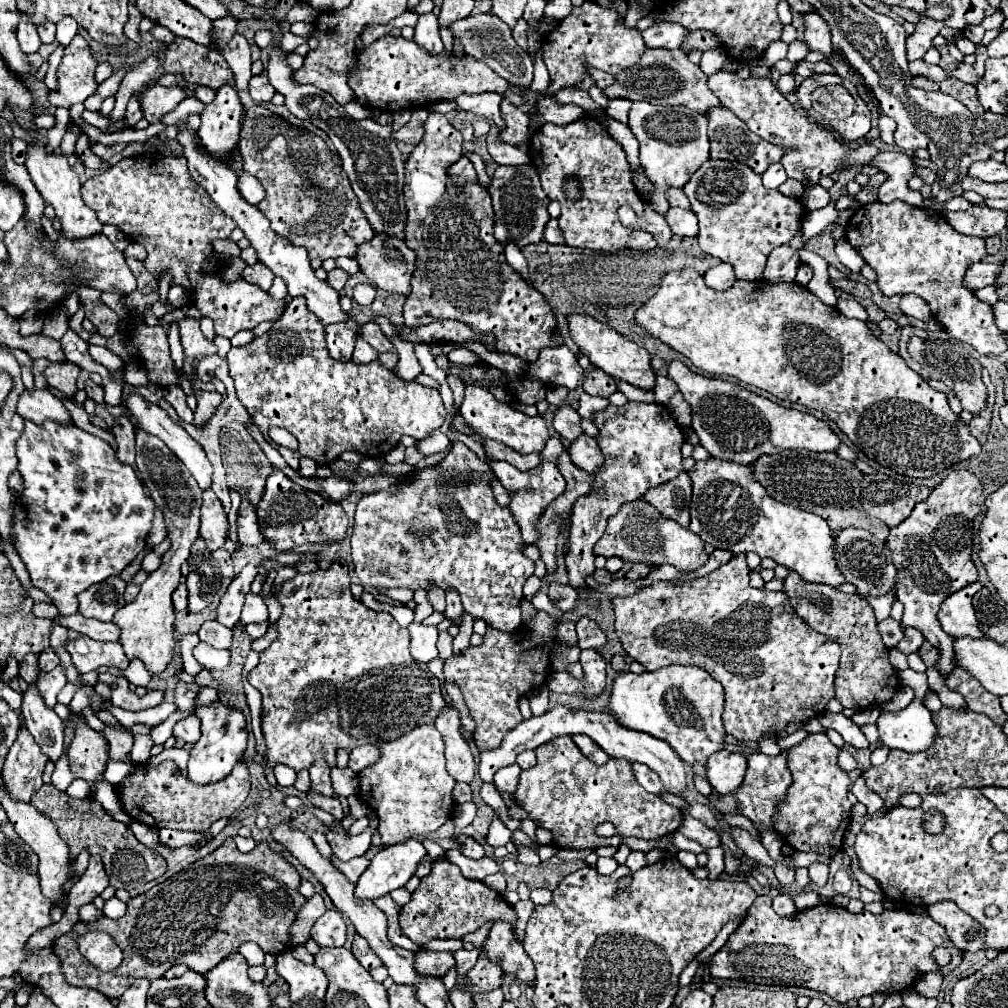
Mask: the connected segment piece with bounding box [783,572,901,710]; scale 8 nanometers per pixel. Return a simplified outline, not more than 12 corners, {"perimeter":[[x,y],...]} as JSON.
{"perimeter":[[789,572],[795,614],[841,646],[835,698],[867,710],[899,692],[871,606]]}

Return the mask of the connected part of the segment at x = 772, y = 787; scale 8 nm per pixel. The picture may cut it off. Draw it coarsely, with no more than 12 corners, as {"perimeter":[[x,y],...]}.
{"perimeter":[[749,754],[741,814],[757,830],[771,816],[791,774],[785,756]]}

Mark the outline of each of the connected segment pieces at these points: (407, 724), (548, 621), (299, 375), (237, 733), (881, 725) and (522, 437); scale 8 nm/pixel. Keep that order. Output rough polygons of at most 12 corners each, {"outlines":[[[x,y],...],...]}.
{"outlines":[[[349,566],[273,592],[253,764],[335,766],[445,710]],[[535,610],[445,660],[479,752],[523,722],[575,624]],[[293,298],[227,362],[269,440],[331,464],[445,420],[439,390],[333,360]],[[221,700],[195,706],[189,780],[217,782],[247,748],[247,720]],[[913,698],[901,712],[881,712],[885,746],[923,752],[935,744],[933,714]],[[465,386],[459,412],[473,434],[525,454],[549,440],[527,416],[483,386]]]}

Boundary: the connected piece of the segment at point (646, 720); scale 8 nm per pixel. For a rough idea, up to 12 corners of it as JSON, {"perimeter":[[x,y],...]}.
{"perimeter":[[699,666],[619,672],[607,712],[687,764],[723,746],[723,684]]}

